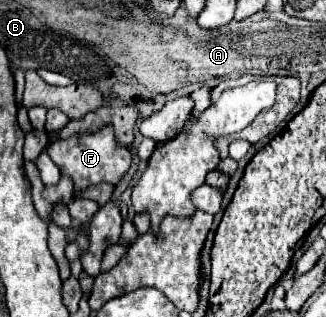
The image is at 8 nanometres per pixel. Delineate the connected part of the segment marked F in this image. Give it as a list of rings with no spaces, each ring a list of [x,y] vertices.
[[[102,128],[96,134],[88,134],[80,138],[60,140],[56,144],[50,144],[46,152],[58,164],[62,174],[68,174],[74,180],[74,192],[78,188],[86,188],[90,184],[100,184],[100,182],[118,184],[124,172],[130,168],[130,150],[118,148],[112,128]]]

